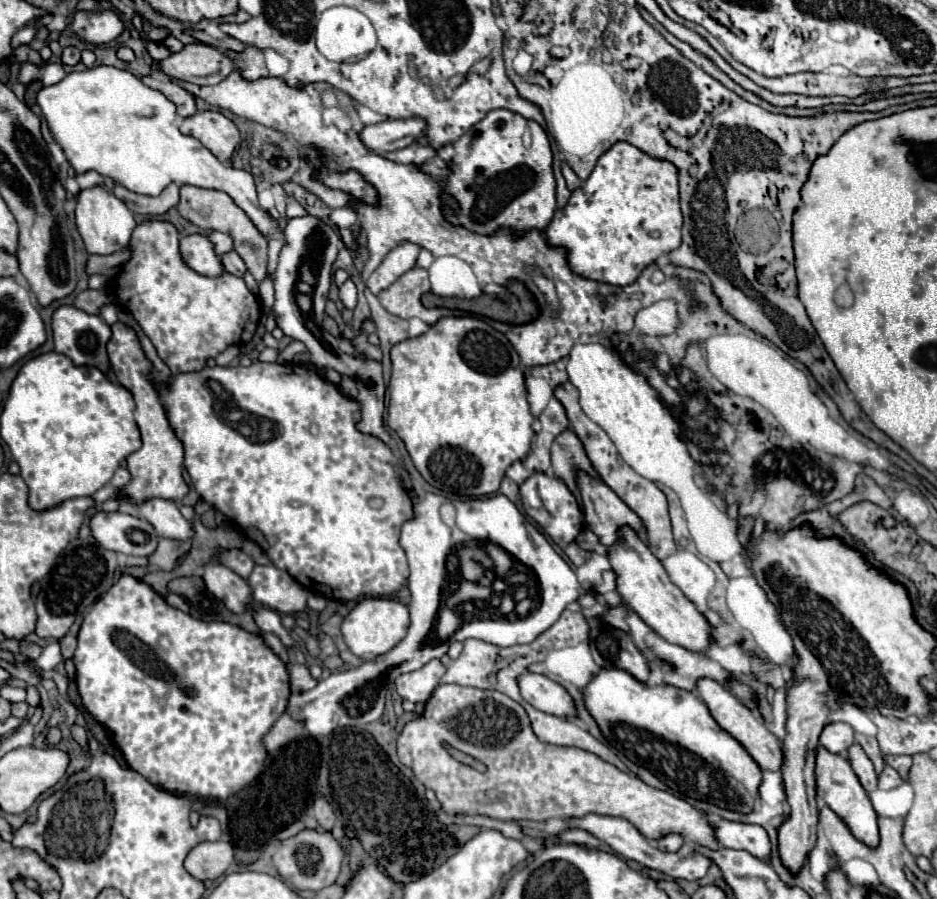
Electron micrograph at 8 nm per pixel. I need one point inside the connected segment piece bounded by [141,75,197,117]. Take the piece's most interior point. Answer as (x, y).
(185, 102)

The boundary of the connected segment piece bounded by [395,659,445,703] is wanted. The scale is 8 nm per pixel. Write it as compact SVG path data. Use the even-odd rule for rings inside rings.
M433 659L427 665L423 665L419 671L403 673L401 677L397 677L395 681L397 693L403 699L409 699L413 703L427 701L435 691L435 687L439 685L439 679L443 677L443 673L445 673L445 667L441 665L441 661Z

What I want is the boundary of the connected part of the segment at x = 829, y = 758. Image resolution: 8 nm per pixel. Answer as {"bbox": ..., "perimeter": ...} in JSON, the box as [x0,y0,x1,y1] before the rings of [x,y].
{"bbox":[817,747,879,847],"perimeter":[[[825,747],[817,749],[817,793],[823,797],[823,801],[831,807],[831,811],[837,813],[837,817],[847,825],[851,835],[865,843],[867,847],[879,845],[879,827],[877,827],[877,813],[871,805],[871,799],[867,797],[865,789],[861,789],[861,783],[857,781],[857,775],[853,773],[849,761],[843,755],[833,755]]]}

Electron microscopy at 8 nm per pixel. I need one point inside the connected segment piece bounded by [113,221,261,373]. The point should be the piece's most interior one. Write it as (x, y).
(189, 317)

